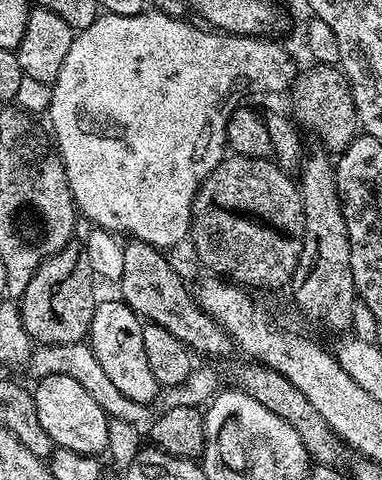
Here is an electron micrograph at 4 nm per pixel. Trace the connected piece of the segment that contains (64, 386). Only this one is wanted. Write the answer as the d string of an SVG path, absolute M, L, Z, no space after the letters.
M48 375L36 380L31 394L35 401L35 413L39 413L39 425L47 429L57 447L66 447L75 453L97 455L104 452L108 445L109 417L103 409L99 409L87 389L79 385L72 377Z

